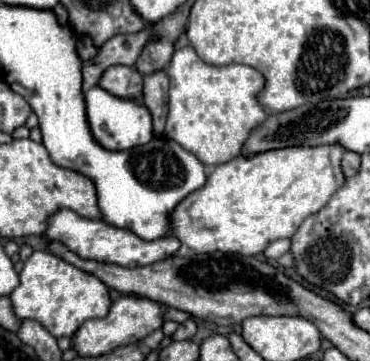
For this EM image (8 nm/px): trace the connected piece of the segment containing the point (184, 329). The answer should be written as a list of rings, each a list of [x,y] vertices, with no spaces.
[[[188,319],[184,323],[179,325],[179,328],[172,335],[172,340],[182,341],[192,339],[192,337],[197,333],[197,325],[193,319]]]

